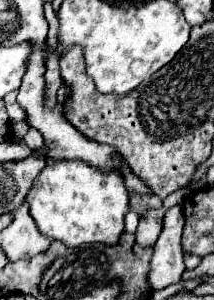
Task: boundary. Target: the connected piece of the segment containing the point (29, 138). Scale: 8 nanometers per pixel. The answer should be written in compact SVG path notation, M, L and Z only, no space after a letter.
M29 128L26 136L23 138L24 142L33 150L37 150L43 146L43 137L34 128Z

